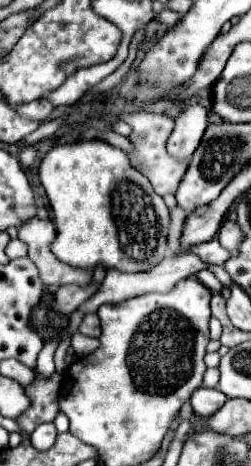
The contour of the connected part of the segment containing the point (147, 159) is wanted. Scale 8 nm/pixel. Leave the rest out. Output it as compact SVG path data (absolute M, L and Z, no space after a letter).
M121 113L119 117L133 129L129 135L133 149L127 153L131 167L135 167L143 177L149 179L149 183L153 185L157 195L161 195L161 197L165 197L167 193L175 195L175 191L189 167L189 159L177 159L177 157L169 155L165 149L167 139L175 127L175 121L165 113Z

